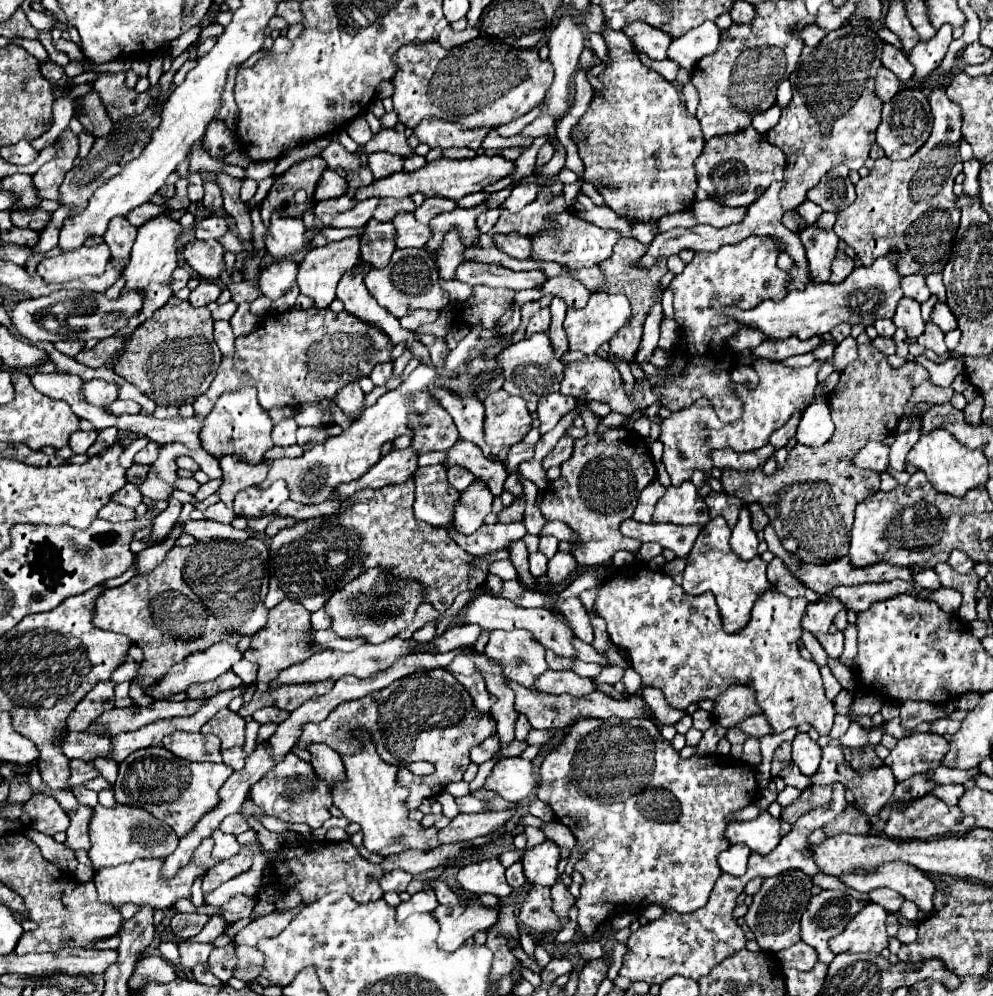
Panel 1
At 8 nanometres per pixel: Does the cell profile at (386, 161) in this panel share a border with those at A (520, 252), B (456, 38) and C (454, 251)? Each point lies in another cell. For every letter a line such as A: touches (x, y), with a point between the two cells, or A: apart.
A: apart
B: apart
C: apart

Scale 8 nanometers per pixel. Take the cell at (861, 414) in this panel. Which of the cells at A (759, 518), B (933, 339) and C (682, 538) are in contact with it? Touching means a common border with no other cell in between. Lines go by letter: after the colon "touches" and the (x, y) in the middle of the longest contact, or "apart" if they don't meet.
A: touches (762, 509)
B: apart
C: apart

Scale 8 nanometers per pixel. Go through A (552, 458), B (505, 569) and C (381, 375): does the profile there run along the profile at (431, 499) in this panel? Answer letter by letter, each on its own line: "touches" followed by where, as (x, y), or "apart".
A: apart
B: apart
C: apart

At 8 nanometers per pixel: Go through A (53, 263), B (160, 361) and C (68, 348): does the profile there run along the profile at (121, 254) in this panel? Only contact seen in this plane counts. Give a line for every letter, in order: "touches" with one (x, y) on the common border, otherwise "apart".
A: touches (109, 251)
B: apart
C: apart

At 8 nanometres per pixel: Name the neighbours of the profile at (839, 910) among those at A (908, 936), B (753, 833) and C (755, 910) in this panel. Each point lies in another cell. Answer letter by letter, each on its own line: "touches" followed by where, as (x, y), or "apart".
A: apart
B: apart
C: touches (800, 919)

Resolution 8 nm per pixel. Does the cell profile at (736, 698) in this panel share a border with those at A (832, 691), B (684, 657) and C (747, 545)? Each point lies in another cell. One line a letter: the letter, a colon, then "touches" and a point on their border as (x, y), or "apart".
A: apart
B: touches (742, 685)
C: apart

